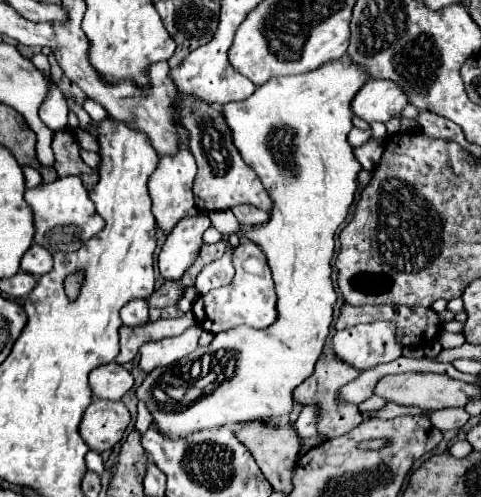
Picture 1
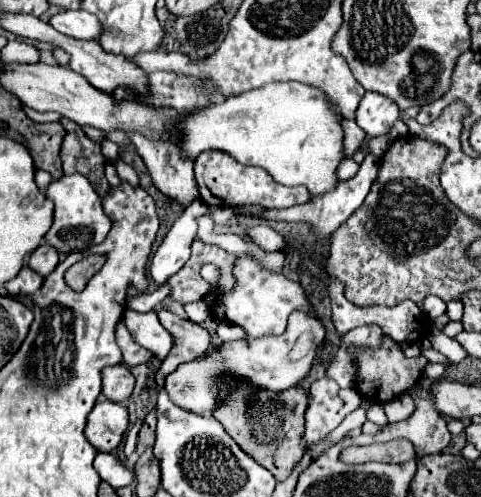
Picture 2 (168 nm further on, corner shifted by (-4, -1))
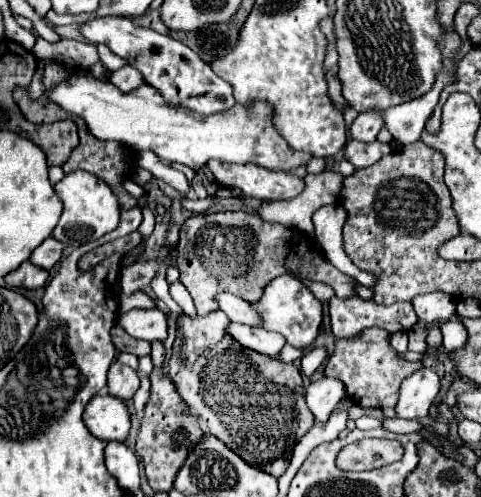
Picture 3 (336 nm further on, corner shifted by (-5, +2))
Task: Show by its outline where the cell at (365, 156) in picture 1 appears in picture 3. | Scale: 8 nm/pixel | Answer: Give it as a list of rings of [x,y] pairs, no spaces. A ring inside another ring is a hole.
[[[322,171],[318,175],[306,175],[304,183],[306,187],[298,197],[290,201],[270,201],[262,205],[258,213],[266,221],[278,221],[282,225],[290,225],[314,239],[312,213],[338,199],[338,191],[342,187],[342,175],[334,171]]]

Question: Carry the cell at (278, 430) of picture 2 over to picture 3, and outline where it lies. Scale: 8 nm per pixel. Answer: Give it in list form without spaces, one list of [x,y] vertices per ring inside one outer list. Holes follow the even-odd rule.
[[[222,311],[206,317],[182,315],[168,361],[168,375],[182,401],[206,421],[210,435],[238,453],[248,465],[278,479],[290,465],[294,445],[314,425],[314,415],[304,399],[302,375],[290,363],[242,347],[226,333],[228,325],[230,319]]]

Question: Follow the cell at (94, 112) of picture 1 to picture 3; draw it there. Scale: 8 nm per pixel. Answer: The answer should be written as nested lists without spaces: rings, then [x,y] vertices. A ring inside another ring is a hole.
[[[124,65],[122,69],[118,69],[118,71],[114,71],[114,73],[110,75],[110,83],[114,83],[114,85],[116,85],[118,89],[122,89],[122,91],[130,91],[130,89],[142,85],[144,81],[142,81],[142,75],[140,75],[134,67]]]

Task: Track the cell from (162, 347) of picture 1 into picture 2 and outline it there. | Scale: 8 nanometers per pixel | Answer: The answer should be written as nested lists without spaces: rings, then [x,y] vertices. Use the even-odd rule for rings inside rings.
[[[127,310],[123,314],[123,322],[129,328],[129,332],[133,334],[135,342],[141,344],[143,348],[147,348],[155,358],[163,360],[171,348],[173,348],[173,336],[161,326],[157,312],[131,312]]]

